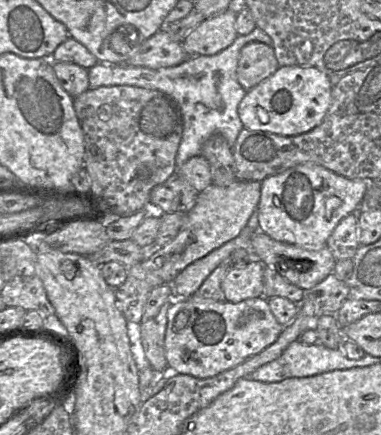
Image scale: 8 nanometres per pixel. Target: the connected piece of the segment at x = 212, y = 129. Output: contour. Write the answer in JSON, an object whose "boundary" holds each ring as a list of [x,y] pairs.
{"boundary":[[[256,26],[249,34],[238,35],[229,47],[219,53],[189,57],[174,67],[150,69],[97,63],[88,69],[89,89],[125,85],[157,90],[171,96],[178,103],[183,116],[183,134],[176,156],[177,170],[190,158],[199,156],[202,145],[212,135],[219,134],[231,148],[234,146],[244,128],[238,114],[238,106],[246,94],[246,90],[237,81],[236,72],[240,51],[251,42],[273,46],[272,39]]]}

